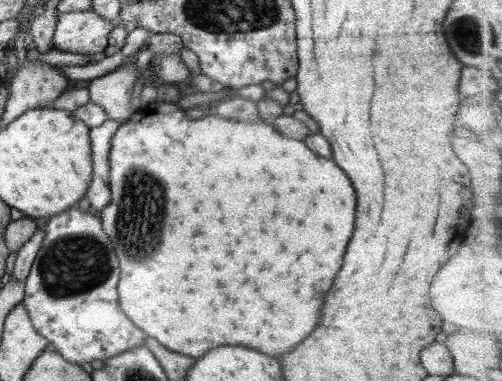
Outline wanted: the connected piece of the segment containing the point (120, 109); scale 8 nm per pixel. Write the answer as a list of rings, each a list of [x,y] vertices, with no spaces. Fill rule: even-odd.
[[[134,63],[121,65],[116,70],[90,80],[86,87],[89,91],[89,101],[104,107],[108,119],[124,125],[136,109],[132,106],[132,92],[136,79],[142,76]]]

